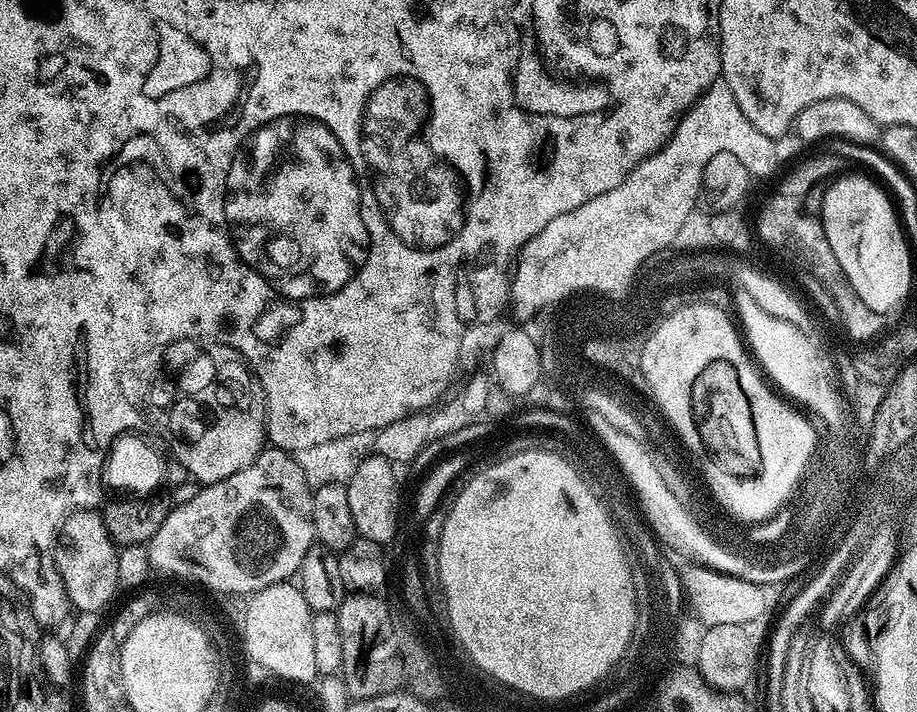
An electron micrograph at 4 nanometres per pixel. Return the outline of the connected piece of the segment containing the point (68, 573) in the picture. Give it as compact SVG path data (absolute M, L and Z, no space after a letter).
M87 508L71 512L64 520L56 538L54 555L56 568L60 571L63 595L77 613L103 613L104 607L121 591L118 578L118 545L106 530L106 522L99 511Z

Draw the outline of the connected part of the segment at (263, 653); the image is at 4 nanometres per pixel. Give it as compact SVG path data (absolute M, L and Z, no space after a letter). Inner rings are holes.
M292 582L271 584L251 593L248 602L248 609L244 612L242 645L256 660L272 668L274 677L311 685L318 675L314 666L314 613L310 606L306 606L306 598L302 598L299 587Z

